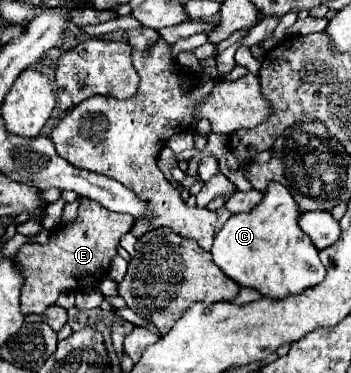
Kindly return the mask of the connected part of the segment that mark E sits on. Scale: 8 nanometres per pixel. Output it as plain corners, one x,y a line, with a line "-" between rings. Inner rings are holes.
90,198
81,199
76,222
62,226
60,232
52,234
52,240
48,244
24,244
16,254
16,260
20,262
26,278
20,298
24,314
44,312
64,290
96,288
100,284
100,278
106,274
112,258
116,256
120,238
134,224
128,214
112,212

